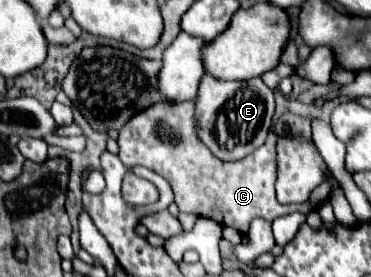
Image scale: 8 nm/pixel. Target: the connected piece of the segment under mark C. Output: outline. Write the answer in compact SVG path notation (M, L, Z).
M194 101L176 105L158 103L138 111L122 125L118 131L118 157L126 167L142 165L162 175L172 185L180 211L210 217L222 225L230 225L246 233L254 217L274 221L292 209L290 205L280 205L276 201L276 141L278 137L270 131L266 143L258 147L258 151L240 161L226 163L214 157L208 147L202 147L202 141L198 139L194 127Z

